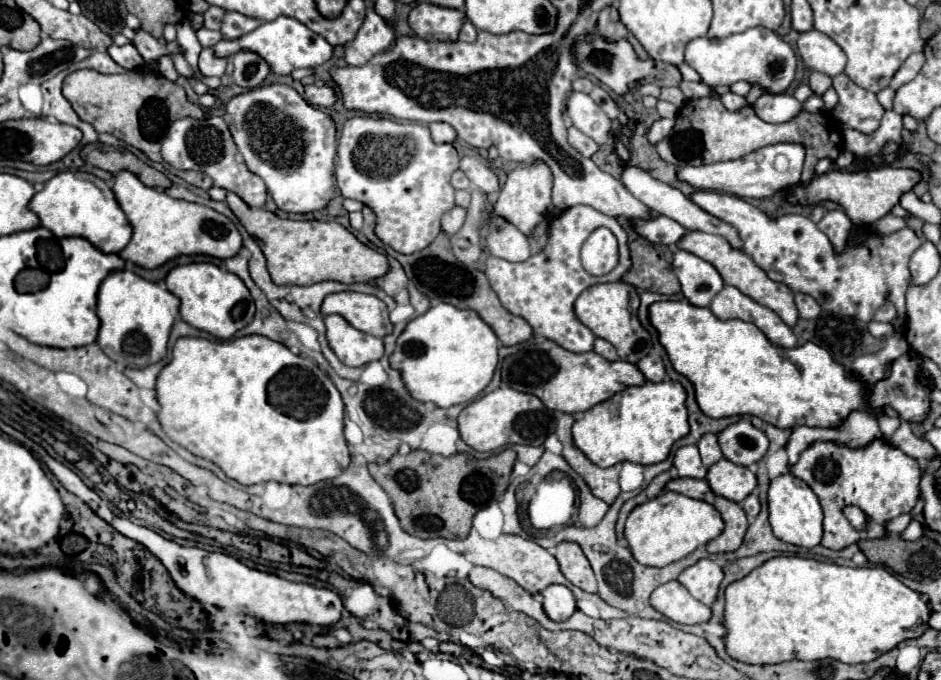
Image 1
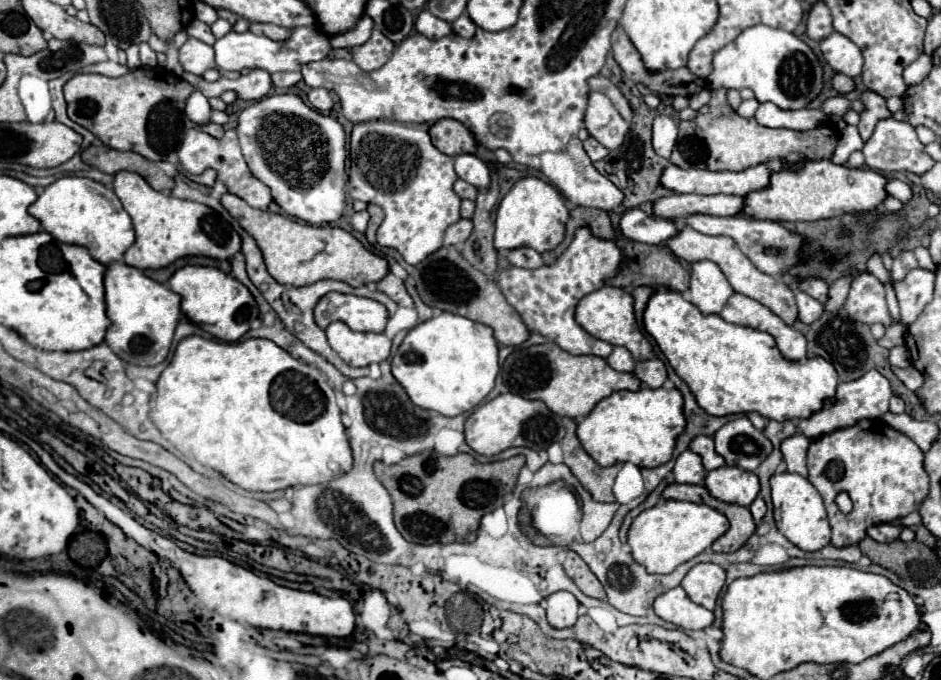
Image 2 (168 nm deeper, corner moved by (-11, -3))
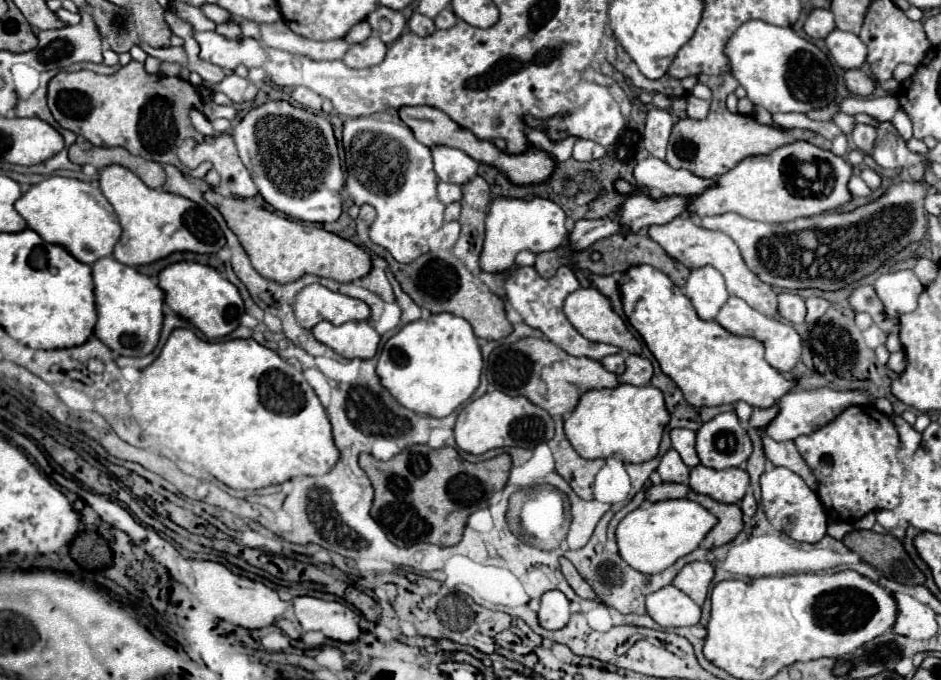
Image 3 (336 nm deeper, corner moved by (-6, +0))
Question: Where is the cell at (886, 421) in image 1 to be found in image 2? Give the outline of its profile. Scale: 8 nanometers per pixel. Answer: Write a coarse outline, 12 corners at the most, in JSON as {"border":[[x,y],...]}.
{"border":[[879,370],[841,382],[799,430],[807,438],[879,420],[889,412],[891,384]]}

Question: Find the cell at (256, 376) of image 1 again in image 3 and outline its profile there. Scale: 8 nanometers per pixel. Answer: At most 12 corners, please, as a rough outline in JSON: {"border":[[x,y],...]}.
{"border":[[174,329],[128,401],[230,489],[340,453],[302,371]]}

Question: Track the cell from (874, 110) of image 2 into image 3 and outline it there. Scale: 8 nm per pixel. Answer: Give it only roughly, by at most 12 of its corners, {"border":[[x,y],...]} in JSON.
{"border":[[856,125],[850,137],[862,153],[872,155],[876,129]]}

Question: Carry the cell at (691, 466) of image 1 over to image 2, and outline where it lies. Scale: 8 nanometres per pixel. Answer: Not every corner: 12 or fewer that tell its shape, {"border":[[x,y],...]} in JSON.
{"border":[[685,450],[673,468],[681,484],[703,484],[699,454]]}

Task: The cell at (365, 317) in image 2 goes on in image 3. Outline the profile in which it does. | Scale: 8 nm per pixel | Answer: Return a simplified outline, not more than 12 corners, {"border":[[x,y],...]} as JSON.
{"border":[[308,285],[294,299],[304,329],[364,321],[360,299]]}

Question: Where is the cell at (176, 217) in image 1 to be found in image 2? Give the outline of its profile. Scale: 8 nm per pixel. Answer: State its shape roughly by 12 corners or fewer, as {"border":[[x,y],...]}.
{"border":[[115,174],[133,220],[125,264],[165,268],[183,256],[227,260],[241,236],[205,204]]}

